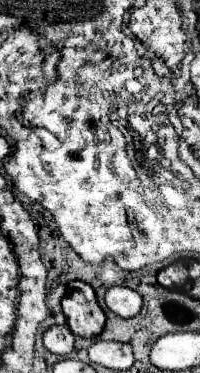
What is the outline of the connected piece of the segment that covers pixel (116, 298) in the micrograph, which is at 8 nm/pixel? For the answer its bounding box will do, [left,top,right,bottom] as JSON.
[106,286,142,318]

